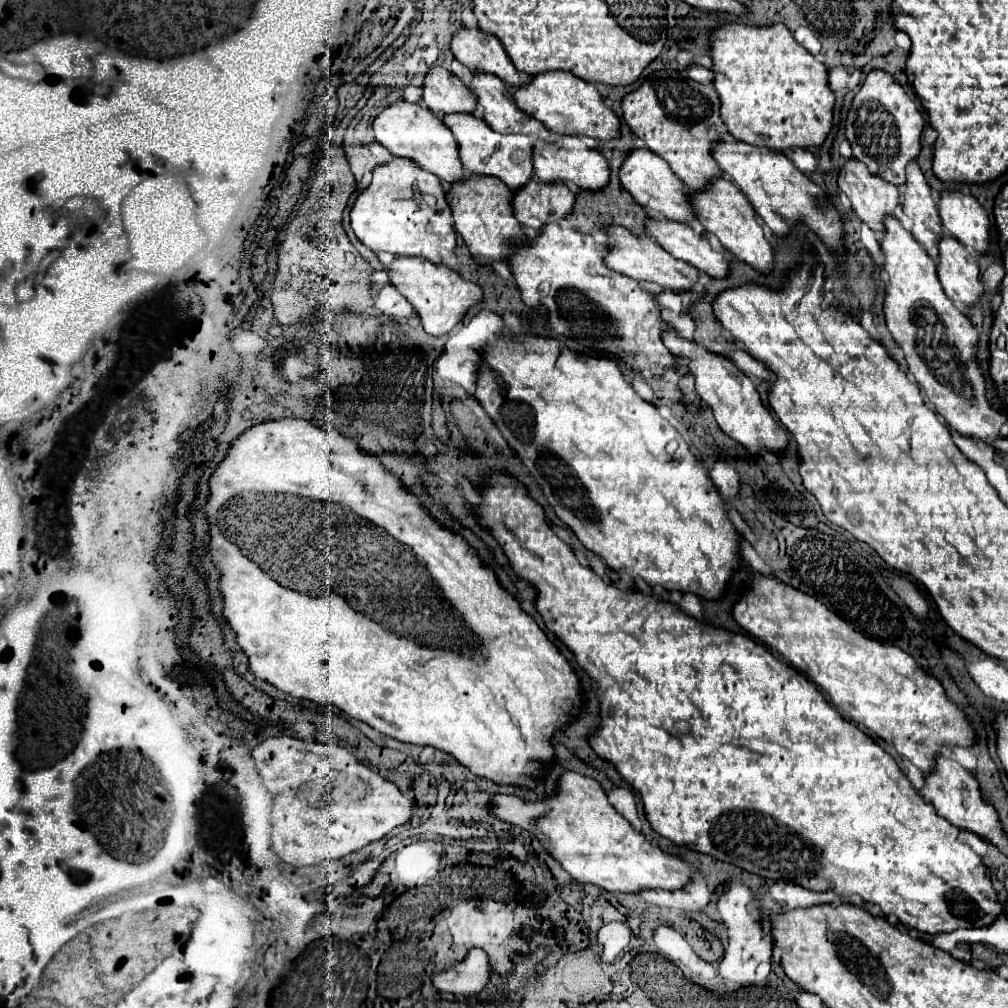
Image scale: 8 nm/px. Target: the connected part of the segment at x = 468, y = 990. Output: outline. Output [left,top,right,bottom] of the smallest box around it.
[430,949,492,995]

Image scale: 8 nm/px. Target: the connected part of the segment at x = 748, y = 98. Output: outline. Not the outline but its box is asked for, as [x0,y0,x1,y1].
[710,21,834,151]

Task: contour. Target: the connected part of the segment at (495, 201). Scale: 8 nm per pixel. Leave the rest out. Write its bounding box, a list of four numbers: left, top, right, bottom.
[446,175,524,265]

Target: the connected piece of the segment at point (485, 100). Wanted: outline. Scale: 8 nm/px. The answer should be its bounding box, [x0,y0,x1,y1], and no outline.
[468,71,548,139]

